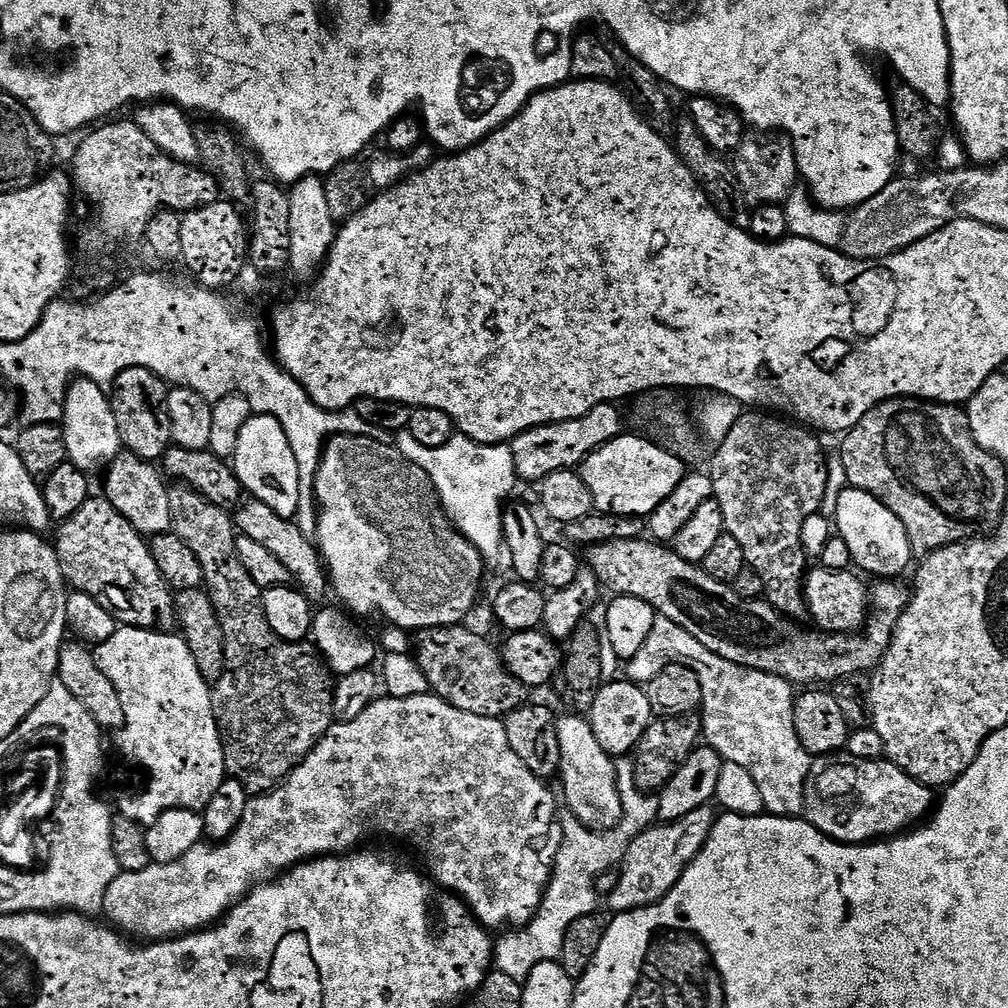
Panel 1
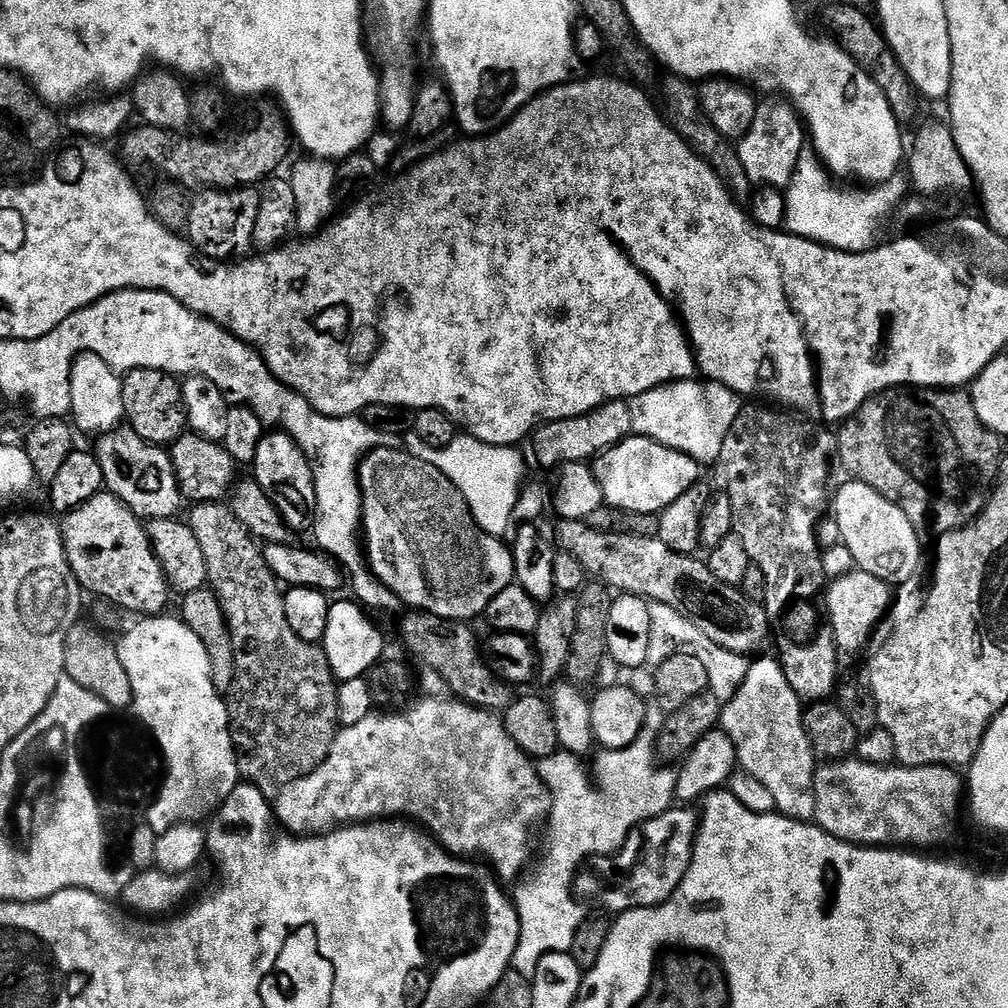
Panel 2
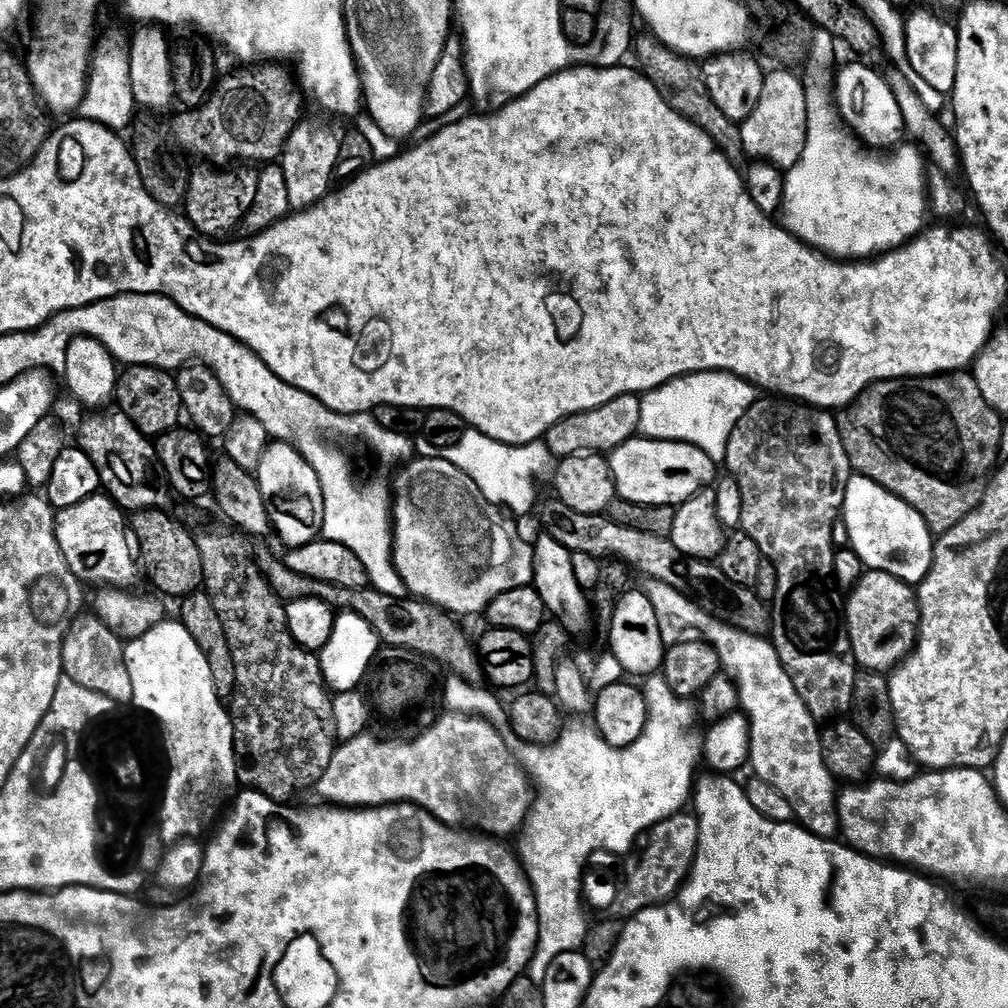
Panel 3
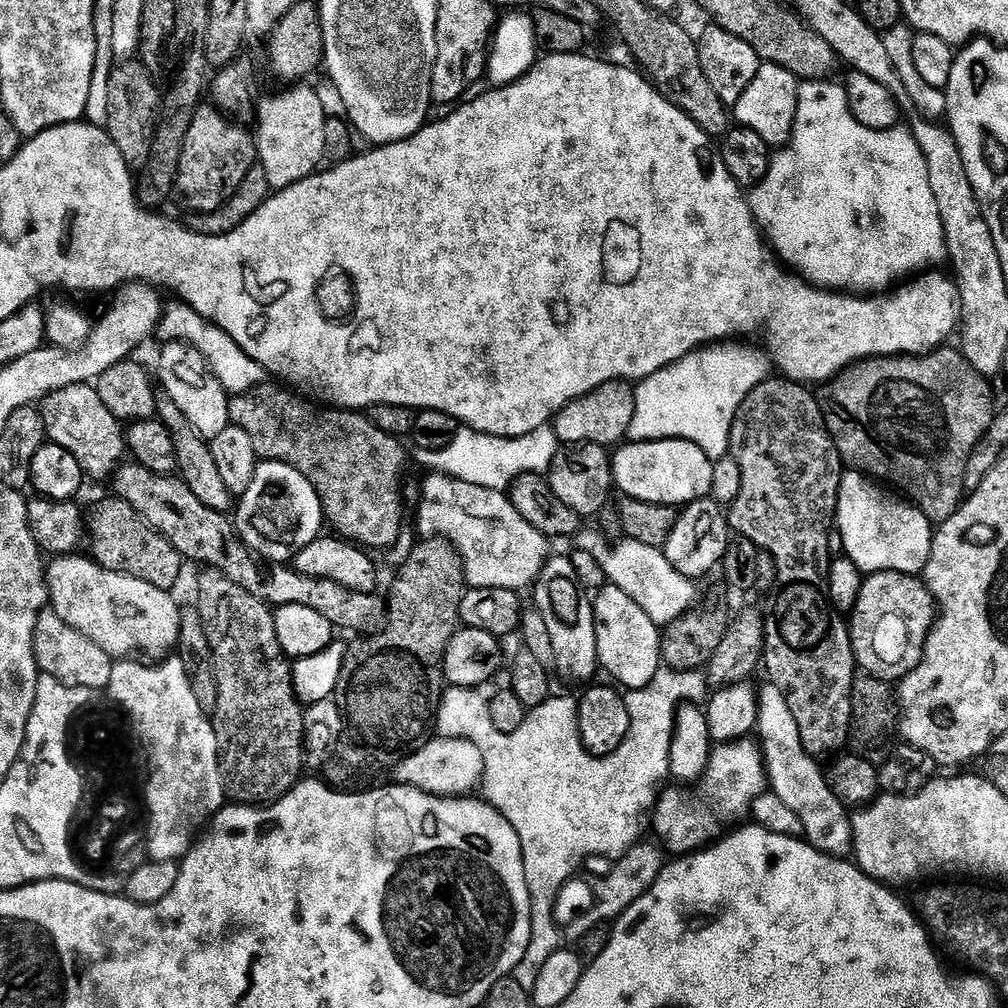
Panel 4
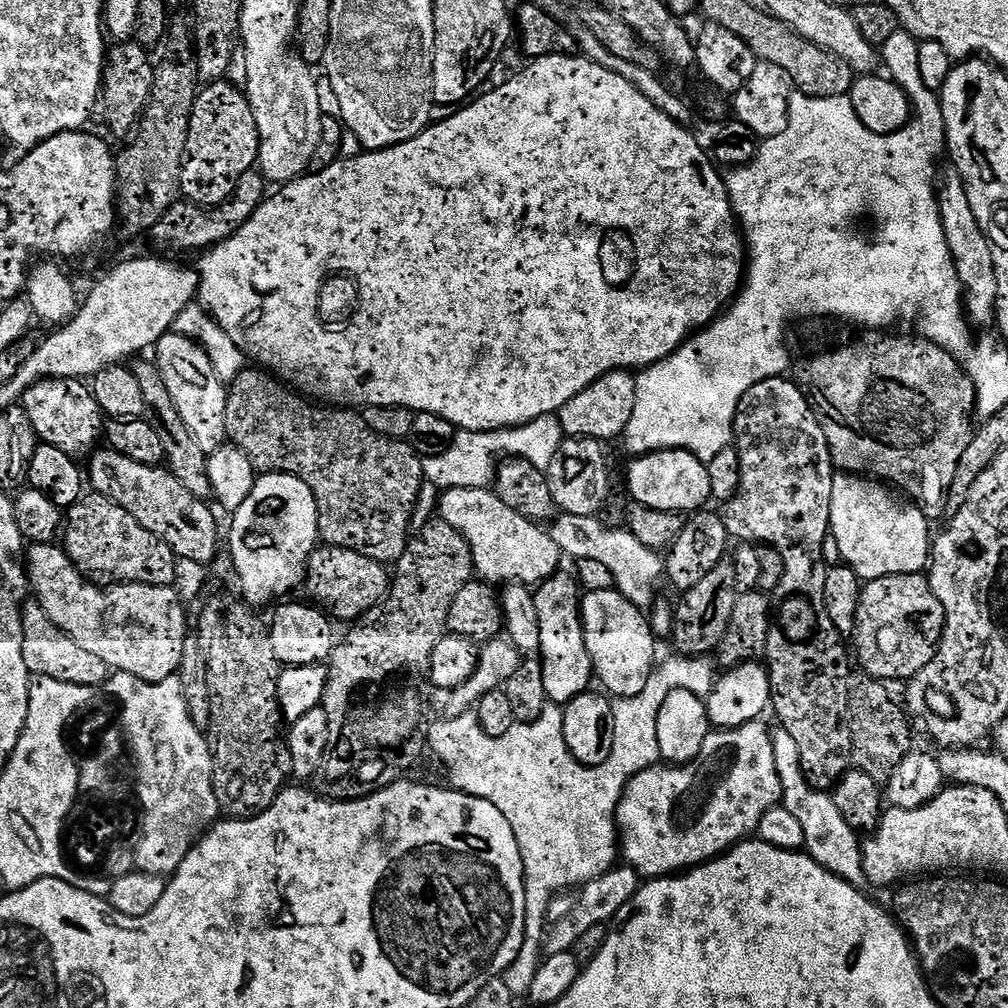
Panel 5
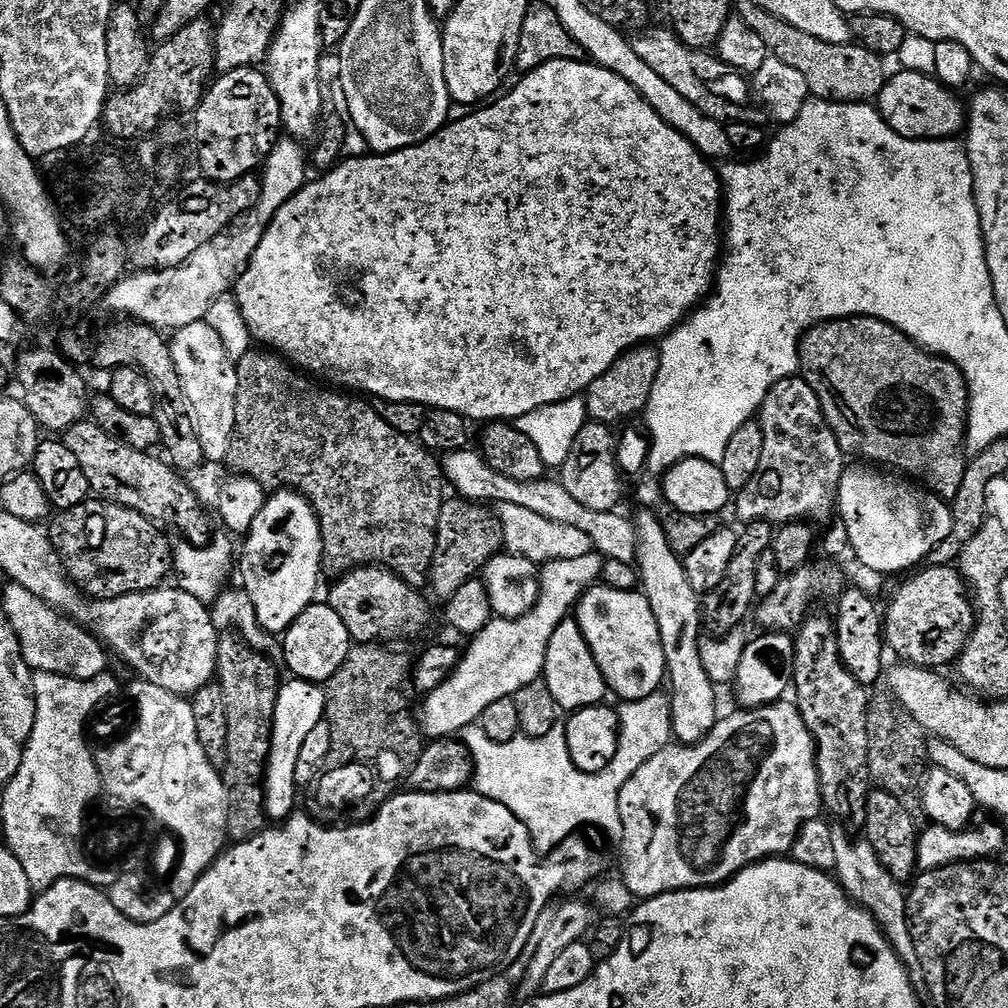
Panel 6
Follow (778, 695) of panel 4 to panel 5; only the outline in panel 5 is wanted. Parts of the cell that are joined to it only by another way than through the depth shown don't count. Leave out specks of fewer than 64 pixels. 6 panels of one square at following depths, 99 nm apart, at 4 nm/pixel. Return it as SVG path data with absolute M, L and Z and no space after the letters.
M777 751L775 753L775 767L778 769L778 772L780 770L780 780L784 783L783 807L788 808L790 814L794 814L794 818L798 818L798 822L802 822L804 848L807 855L811 856L813 860L818 861L826 871L833 872L836 876L841 876L842 879L847 880L853 888L857 890L863 889L866 884L866 877L864 874L862 840L858 833L852 829L850 822L846 822L846 818L842 818L842 810L838 810L838 806L832 801L832 797L827 791L814 788L810 785L809 778L801 768L801 763L795 751Z

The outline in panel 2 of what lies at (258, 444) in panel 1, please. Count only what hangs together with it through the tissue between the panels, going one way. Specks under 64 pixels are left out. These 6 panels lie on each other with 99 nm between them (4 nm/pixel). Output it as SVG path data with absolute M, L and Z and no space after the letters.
M276 430L273 436L265 435L257 446L254 461L254 478L262 490L274 502L274 506L284 516L288 527L311 529L316 522L316 488L312 479L312 468L302 449L291 436Z

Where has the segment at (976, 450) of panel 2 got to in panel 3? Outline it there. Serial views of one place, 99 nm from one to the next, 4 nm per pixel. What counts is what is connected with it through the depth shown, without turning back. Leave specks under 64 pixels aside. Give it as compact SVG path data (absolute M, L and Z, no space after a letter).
M958 371L939 376L917 376L905 381L877 380L847 405L839 416L840 447L852 463L851 471L878 482L878 486L918 510L933 533L949 532L980 503L982 484L980 488L979 480L984 472L984 459L1000 440L1002 416L988 405L972 374Z

